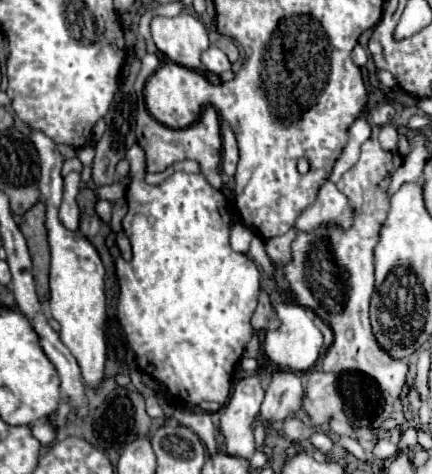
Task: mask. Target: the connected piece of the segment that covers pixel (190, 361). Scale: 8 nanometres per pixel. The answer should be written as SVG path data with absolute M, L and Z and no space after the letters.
M134 144L126 158L132 166L132 182L126 194L128 214L122 220L122 228L132 244L134 258L126 262L120 256L118 246L110 246L120 284L118 320L132 352L136 354L138 370L160 380L166 386L168 400L172 404L180 402L192 408L204 400L224 404L230 396L236 360L240 360L244 346L254 332L250 318L258 304L260 270L250 256L230 248L230 214L226 198L220 190L208 186L202 174L174 172L162 184L152 186L144 180L142 148Z

